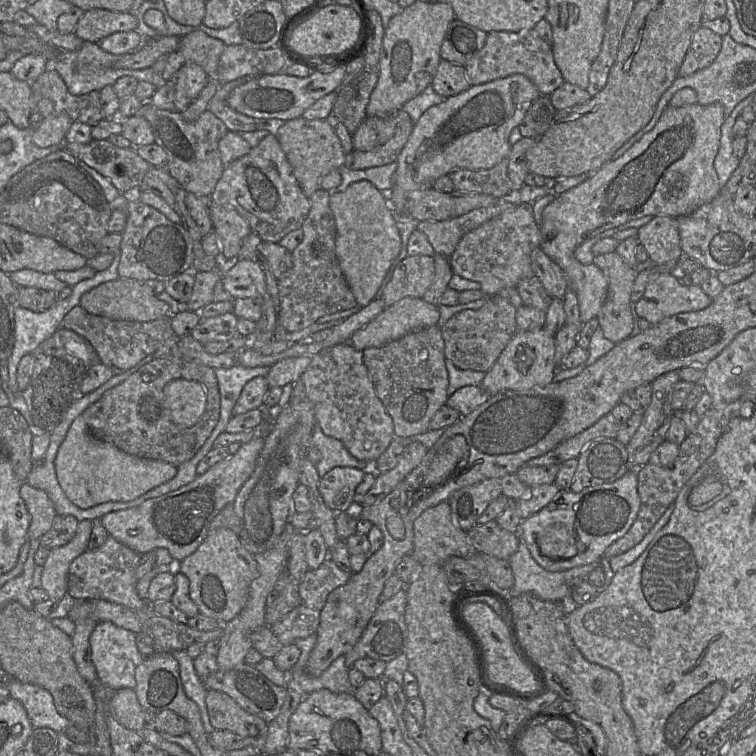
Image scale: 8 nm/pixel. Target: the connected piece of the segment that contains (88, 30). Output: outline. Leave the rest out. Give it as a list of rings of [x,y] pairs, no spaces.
[[[93,8],[84,11],[74,33],[84,41],[99,43],[100,40],[111,34],[133,31],[137,26],[138,20],[130,12]]]

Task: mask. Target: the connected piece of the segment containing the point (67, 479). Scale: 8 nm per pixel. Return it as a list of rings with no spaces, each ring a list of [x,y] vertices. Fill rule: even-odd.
[[[98,400],[72,422],[55,457],[58,483],[74,505],[88,509],[106,502],[131,501],[176,476],[177,467],[172,464],[132,456],[95,439],[89,432],[87,420],[99,408]]]

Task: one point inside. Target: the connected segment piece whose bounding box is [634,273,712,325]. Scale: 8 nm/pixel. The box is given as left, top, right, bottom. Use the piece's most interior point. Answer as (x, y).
(664, 296)

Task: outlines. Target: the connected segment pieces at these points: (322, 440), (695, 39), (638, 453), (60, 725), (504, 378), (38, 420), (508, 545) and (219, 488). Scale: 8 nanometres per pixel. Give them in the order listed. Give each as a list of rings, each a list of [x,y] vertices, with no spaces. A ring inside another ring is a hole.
[[[317,422],[312,431],[311,446],[318,448],[322,454],[320,462],[315,465],[320,477],[335,467],[353,467],[364,472],[371,470],[372,463],[357,460],[341,441],[326,436]]]
[[[701,26],[692,36],[690,47],[679,68],[678,77],[688,77],[710,66],[722,47],[722,36]]]
[[[675,370],[661,375],[651,383],[651,402],[644,408],[641,425],[626,445],[632,470],[649,463],[655,449],[667,440],[671,419],[676,416],[671,406],[671,395],[680,381],[678,371]]]
[[[15,678],[3,682],[7,682],[9,697],[23,704],[34,728],[50,728],[58,734],[73,726],[73,722],[58,713],[51,693],[45,688]]]
[[[544,329],[517,331],[494,365],[485,373],[482,387],[490,395],[502,390],[523,390],[553,382],[557,366],[555,340]]]
[[[52,358],[51,365],[44,370],[36,381],[31,383],[31,407],[30,415],[33,423],[46,433],[33,436],[32,460],[42,462],[49,447],[51,432],[63,421],[67,412],[73,405],[72,393],[75,382],[75,371],[73,366],[66,360]]]
[[[495,520],[474,526],[467,531],[467,536],[477,553],[504,560],[508,560],[519,546],[518,534],[501,528]]]
[[[265,436],[254,437],[251,441],[243,443],[235,454],[218,462],[187,485],[164,495],[147,499],[137,507],[107,513],[100,518],[101,524],[109,536],[139,555],[152,552],[157,548],[164,548],[168,550],[173,559],[181,561],[198,549],[211,530],[211,523],[219,512],[228,504],[233,504],[237,493],[253,473],[264,444]]]

